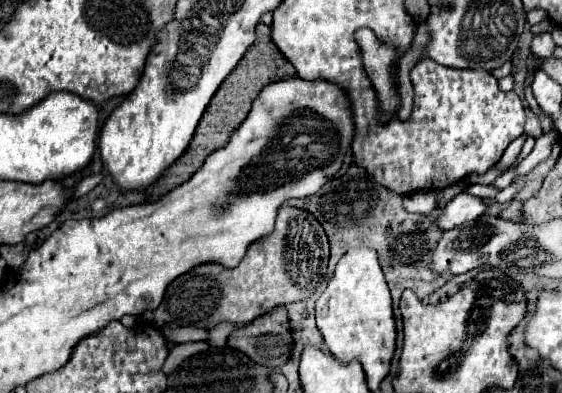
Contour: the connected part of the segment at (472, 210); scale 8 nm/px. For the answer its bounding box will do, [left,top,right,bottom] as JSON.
[439,194,489,230]

